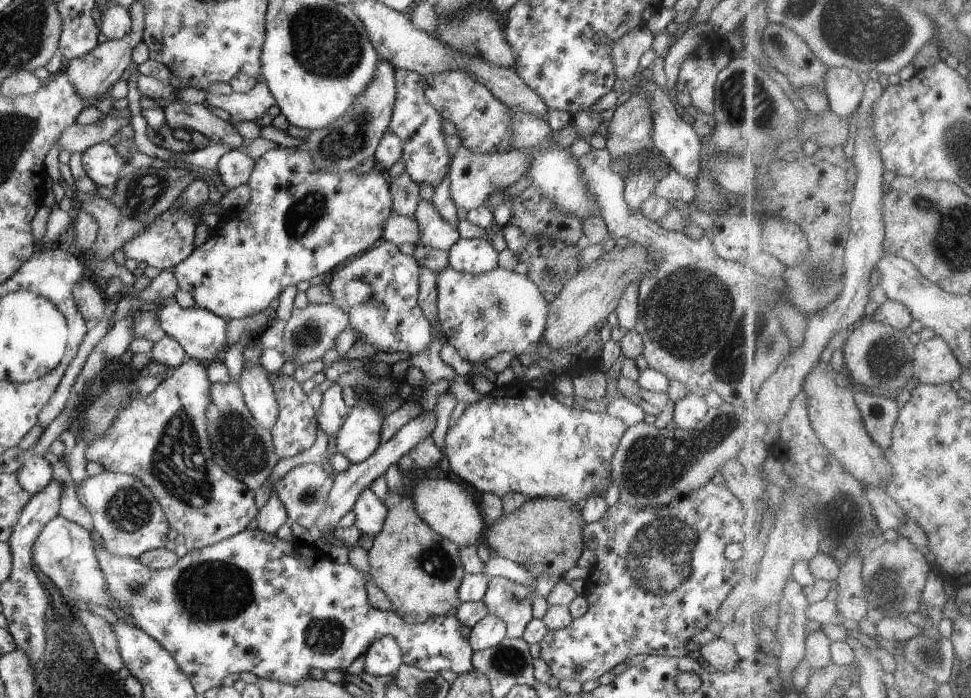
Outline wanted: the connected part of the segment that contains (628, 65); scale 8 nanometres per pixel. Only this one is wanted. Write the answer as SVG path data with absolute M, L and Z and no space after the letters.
M648 27L634 28L612 44L611 57L614 63L614 74L617 78L629 79L642 72L640 57L651 49L654 34Z

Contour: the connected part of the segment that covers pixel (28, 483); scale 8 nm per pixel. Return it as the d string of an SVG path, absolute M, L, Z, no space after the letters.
M27 455L17 472L19 485L30 495L40 492L52 479L53 466L45 455Z

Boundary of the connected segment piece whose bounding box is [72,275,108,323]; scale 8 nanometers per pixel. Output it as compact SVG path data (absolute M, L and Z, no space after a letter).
M87 275L82 277L72 289L78 310L86 321L99 322L104 316L104 308L108 299L98 292L98 288L90 283Z

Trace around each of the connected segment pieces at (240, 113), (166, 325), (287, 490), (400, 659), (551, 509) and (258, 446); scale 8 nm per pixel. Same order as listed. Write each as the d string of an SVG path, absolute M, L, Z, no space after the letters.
M259 81L248 92L229 95L208 93L205 102L210 106L222 108L230 114L229 121L233 125L239 122L256 121L268 108L276 105L276 101L265 82Z
M175 297L155 300L160 328L166 335L174 338L176 342L186 351L188 358L199 360L206 365L209 362L218 360L218 354L222 355L222 348L226 345L226 327L228 320L212 314L209 310L200 307L183 308L178 305Z
M303 463L288 471L276 484L272 485L272 492L282 501L286 509L289 524L296 522L308 530L315 528L316 519L323 513L327 505L327 498L333 485L332 475L328 474L324 466L315 463Z
M383 636L366 649L364 670L375 677L394 675L404 661L403 651L395 638Z
M552 497L529 498L518 510L504 513L501 520L487 527L482 543L493 554L523 566L536 580L542 575L562 578L577 564L585 547L583 524L579 504Z
M228 381L211 384L210 396L206 424L214 462L217 462L226 474L243 482L250 491L256 492L263 482L268 481L272 468L280 460L275 453L271 430L264 428L252 416L236 383Z

